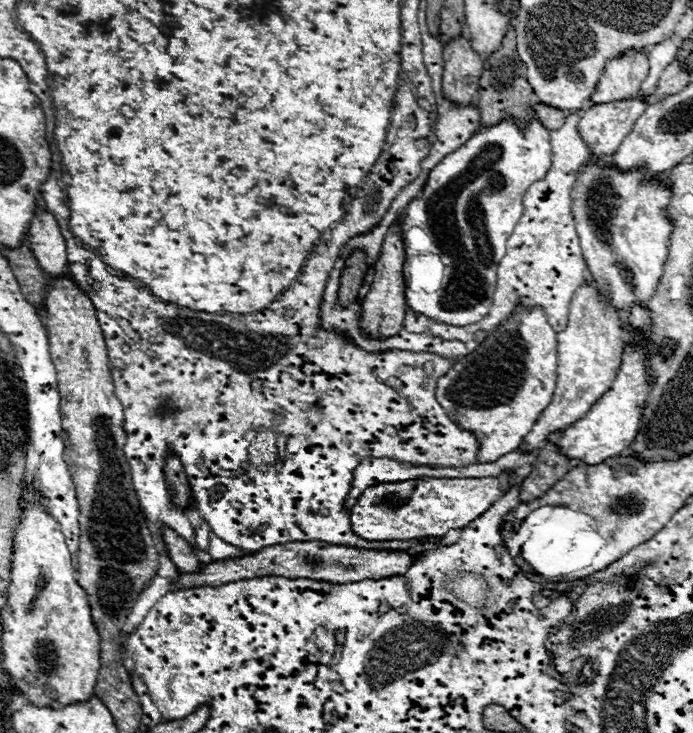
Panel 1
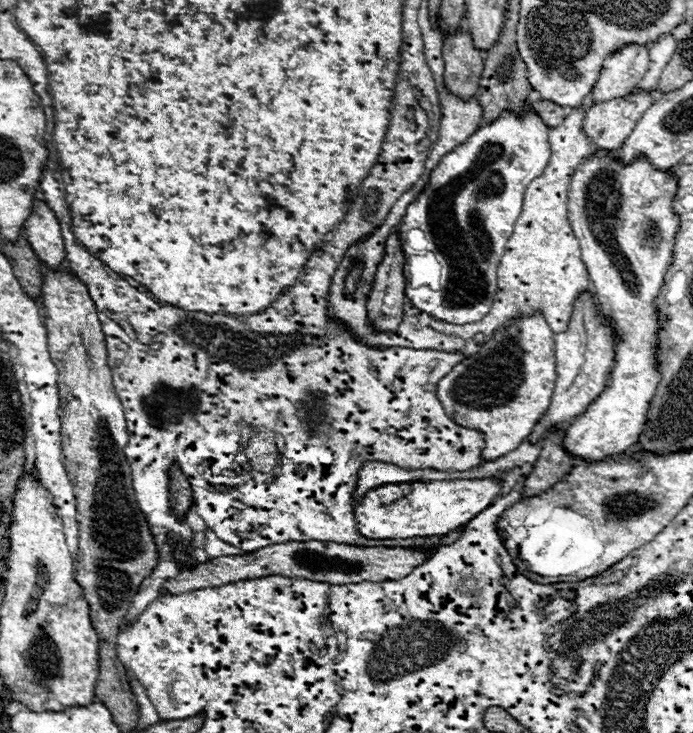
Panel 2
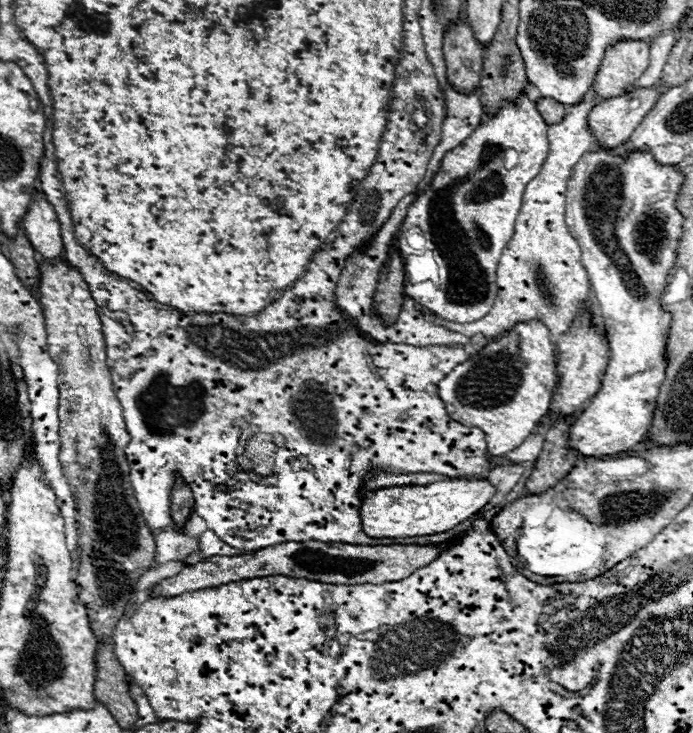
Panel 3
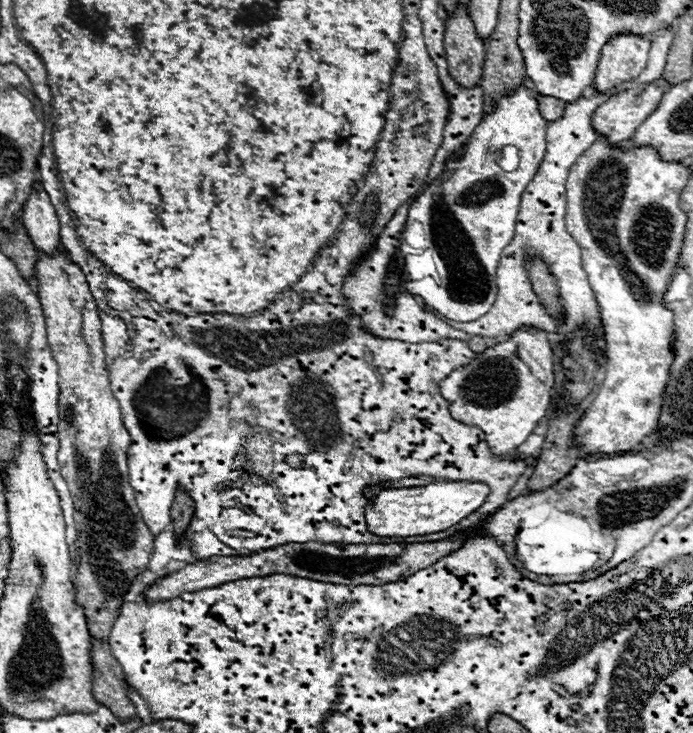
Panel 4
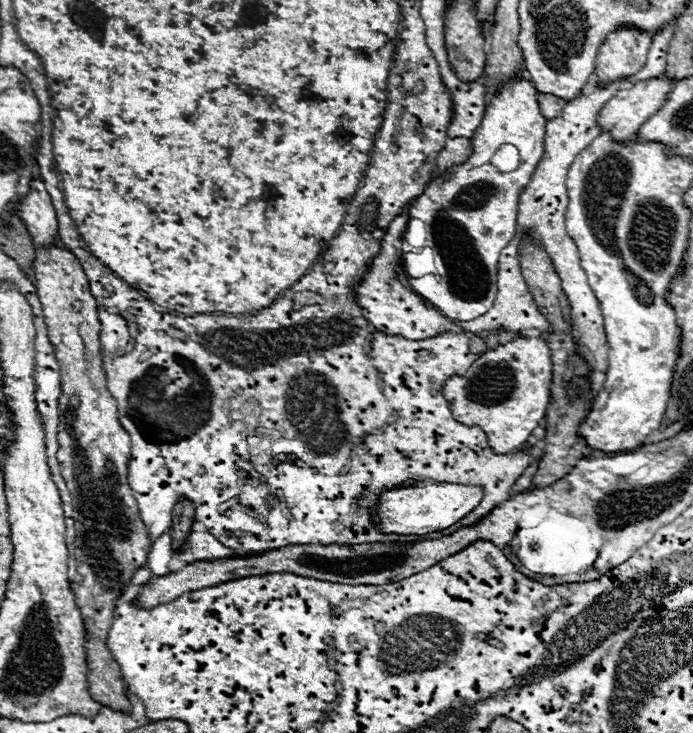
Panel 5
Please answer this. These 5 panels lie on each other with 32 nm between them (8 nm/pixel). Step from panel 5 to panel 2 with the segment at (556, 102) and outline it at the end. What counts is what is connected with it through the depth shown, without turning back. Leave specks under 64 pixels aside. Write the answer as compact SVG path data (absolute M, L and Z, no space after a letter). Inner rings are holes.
M534 102L532 108L536 110L536 114L542 118L542 122L548 126L548 128L554 128L554 126L560 126L562 120L566 118L566 110L562 110L560 106L552 106L550 102Z

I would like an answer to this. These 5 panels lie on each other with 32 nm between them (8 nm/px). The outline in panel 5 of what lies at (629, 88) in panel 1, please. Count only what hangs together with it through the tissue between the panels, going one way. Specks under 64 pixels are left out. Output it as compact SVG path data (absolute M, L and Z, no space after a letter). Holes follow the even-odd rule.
M616 30L612 32L602 50L598 52L596 76L598 86L626 80L634 76L646 64L646 54L650 48L650 34L638 30Z

